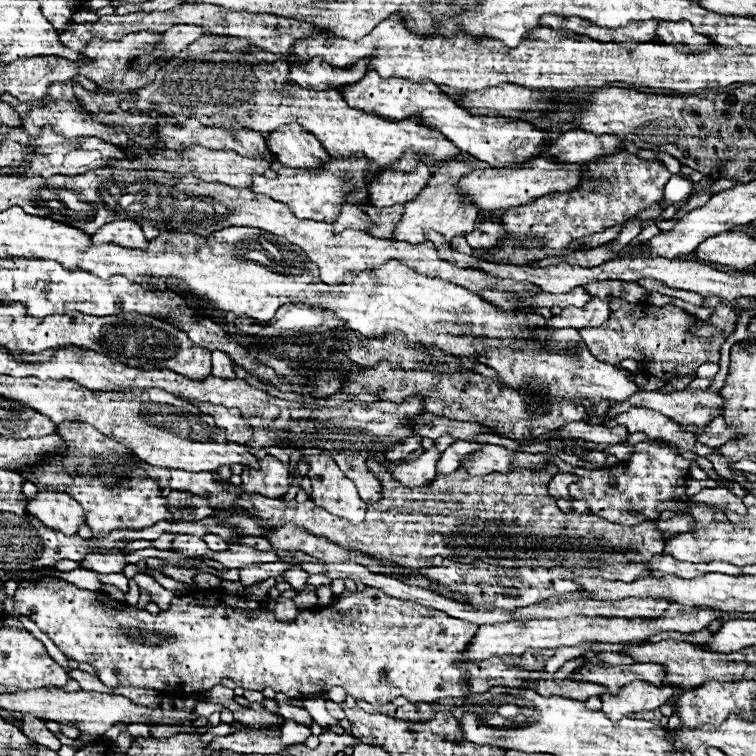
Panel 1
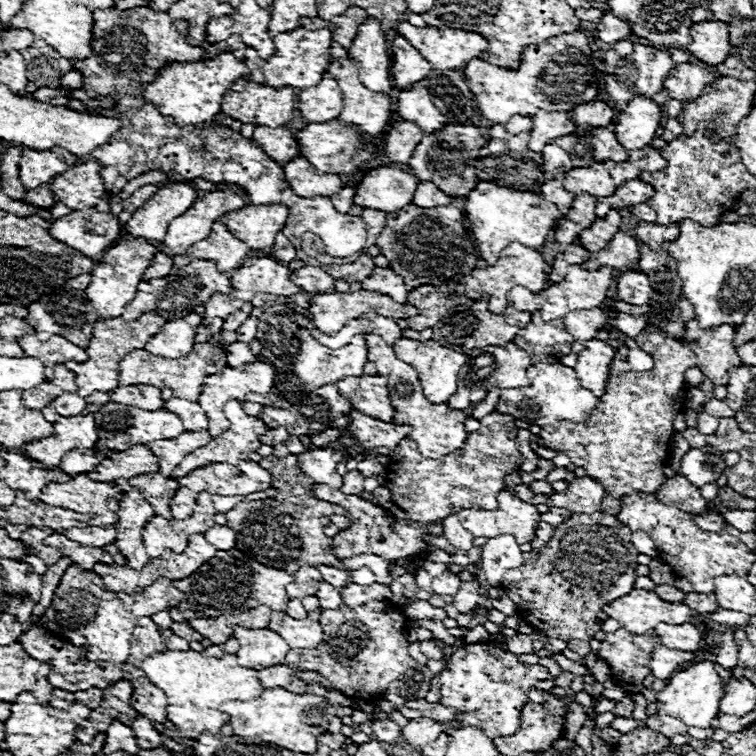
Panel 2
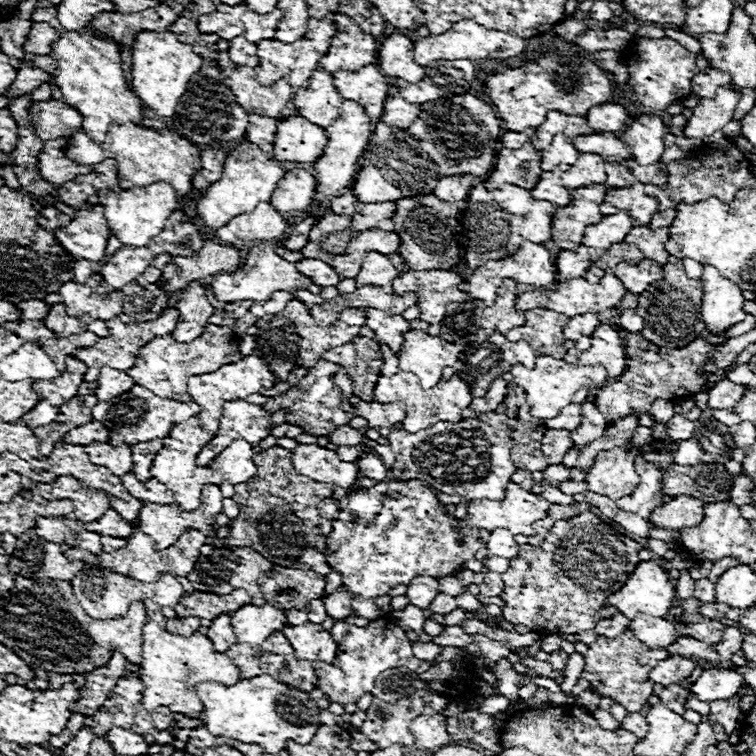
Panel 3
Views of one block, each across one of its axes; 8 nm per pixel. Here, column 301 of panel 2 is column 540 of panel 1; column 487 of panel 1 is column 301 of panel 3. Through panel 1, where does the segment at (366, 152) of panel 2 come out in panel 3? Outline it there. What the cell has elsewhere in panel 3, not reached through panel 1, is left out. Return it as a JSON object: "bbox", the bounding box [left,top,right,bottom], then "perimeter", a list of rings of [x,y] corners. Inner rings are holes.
{"bbox":[274,116,328,162],"perimeter":[[[288,116],[278,122],[274,158],[290,162],[314,162],[328,144],[326,130],[302,116]]]}

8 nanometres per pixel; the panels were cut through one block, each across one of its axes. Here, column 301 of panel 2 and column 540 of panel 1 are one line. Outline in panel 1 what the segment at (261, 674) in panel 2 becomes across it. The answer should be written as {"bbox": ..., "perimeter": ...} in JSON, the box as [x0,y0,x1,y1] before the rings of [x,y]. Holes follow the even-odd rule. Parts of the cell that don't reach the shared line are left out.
{"bbox":[534,680,604,700],"perimeter":[[[538,680],[534,690],[542,696],[568,696],[574,700],[588,700],[590,696],[604,694],[604,687],[600,684],[574,680]]]}

